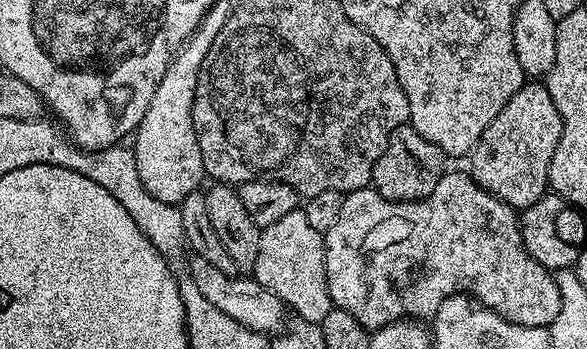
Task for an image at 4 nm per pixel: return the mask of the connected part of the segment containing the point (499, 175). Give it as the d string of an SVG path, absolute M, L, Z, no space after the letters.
M539 81L524 82L522 89L509 97L505 109L493 117L489 129L481 133L469 156L471 178L510 207L522 209L533 205L533 201L548 194L547 174L557 141L561 141L562 128L561 113L557 113L546 85Z

